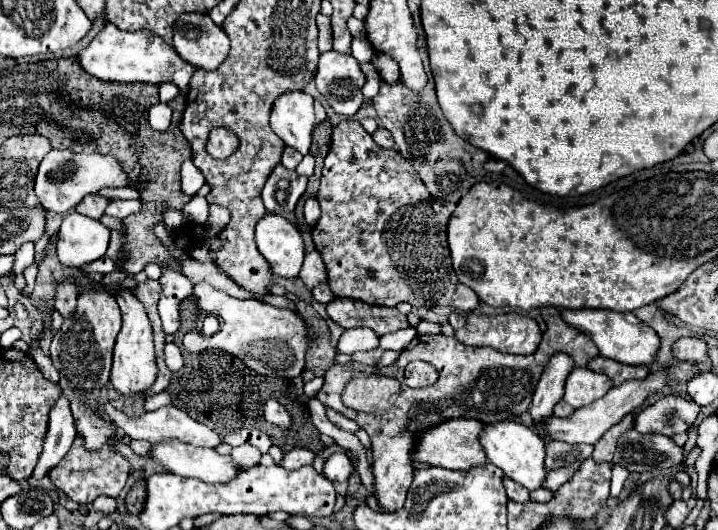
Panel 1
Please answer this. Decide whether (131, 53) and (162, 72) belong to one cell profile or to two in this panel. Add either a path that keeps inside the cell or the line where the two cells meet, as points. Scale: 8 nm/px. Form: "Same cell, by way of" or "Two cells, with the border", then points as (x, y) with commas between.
Same cell, by way of (148, 60)

